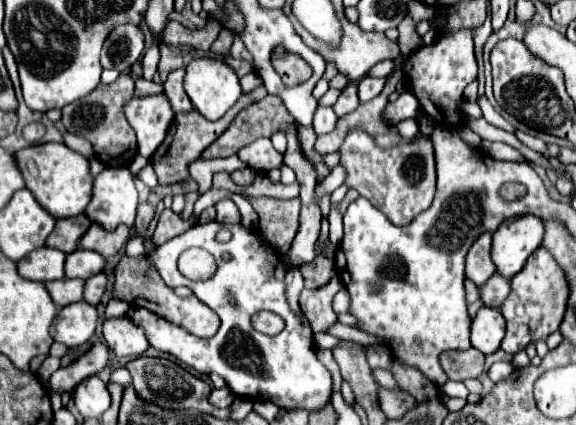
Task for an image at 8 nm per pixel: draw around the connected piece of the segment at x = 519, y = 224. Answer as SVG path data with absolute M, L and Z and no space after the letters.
M536 215L506 219L492 239L492 259L504 277L514 277L526 259L542 245L544 223Z

